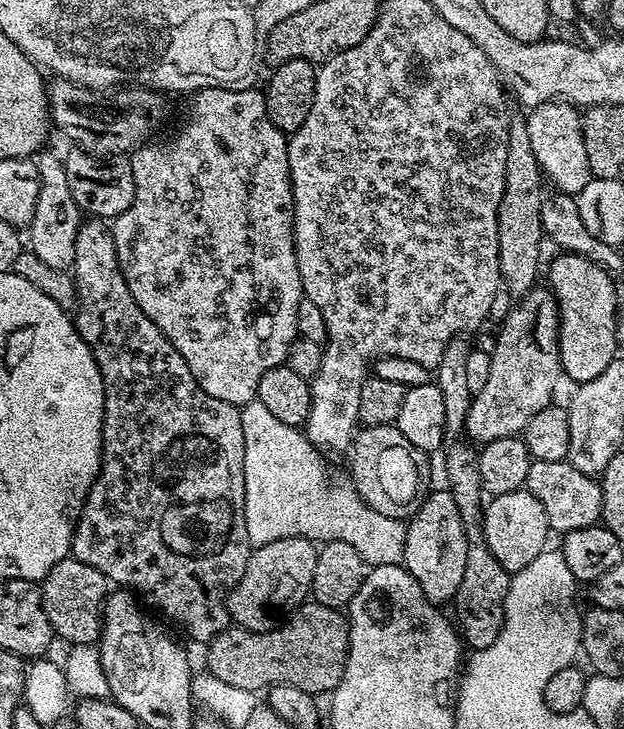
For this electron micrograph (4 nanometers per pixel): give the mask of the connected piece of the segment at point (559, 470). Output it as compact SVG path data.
M533 460L530 474L526 474L524 488L530 494L534 494L538 502L542 502L542 510L546 510L548 526L553 533L563 534L583 528L594 528L601 523L602 490L599 479L582 474L582 470L578 470L567 460Z

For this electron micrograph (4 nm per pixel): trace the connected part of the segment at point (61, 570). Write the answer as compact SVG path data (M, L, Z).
M65 558L44 576L39 590L46 618L59 639L61 636L68 640L69 645L95 645L99 641L102 605L110 591L110 582L102 573L94 570L94 566L86 566L86 562Z

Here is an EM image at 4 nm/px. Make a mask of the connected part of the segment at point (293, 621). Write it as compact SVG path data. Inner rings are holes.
M305 602L287 619L266 632L252 632L248 628L229 626L213 640L207 641L206 648L207 671L227 685L255 694L274 684L298 686L298 690L313 694L331 694L336 691L338 682L342 682L342 674L346 670L348 621L339 608Z

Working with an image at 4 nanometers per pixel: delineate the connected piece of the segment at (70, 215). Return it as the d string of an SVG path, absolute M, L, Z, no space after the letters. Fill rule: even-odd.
M41 153L36 160L40 188L34 218L28 226L29 247L38 258L42 259L42 262L45 262L46 266L67 271L73 264L74 243L77 242L77 231L82 223L82 213L70 192L63 159L59 155L56 157L46 153Z

